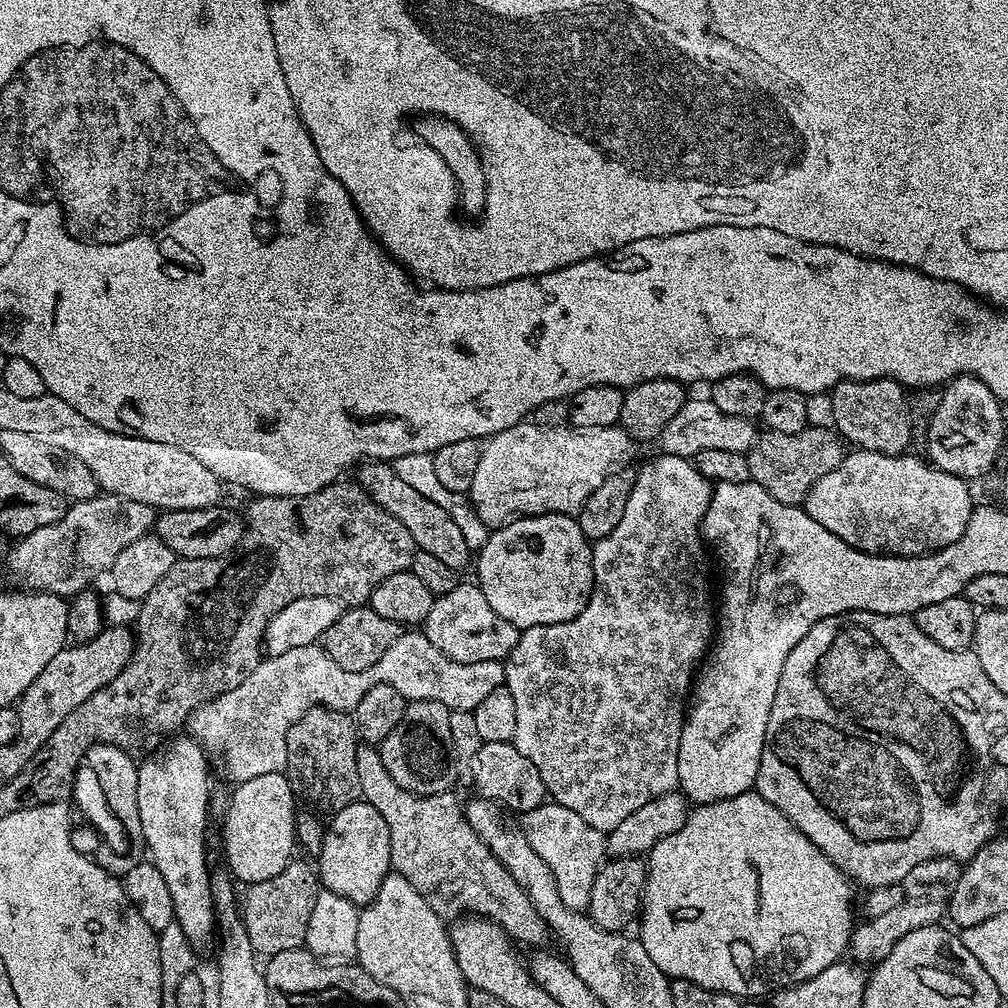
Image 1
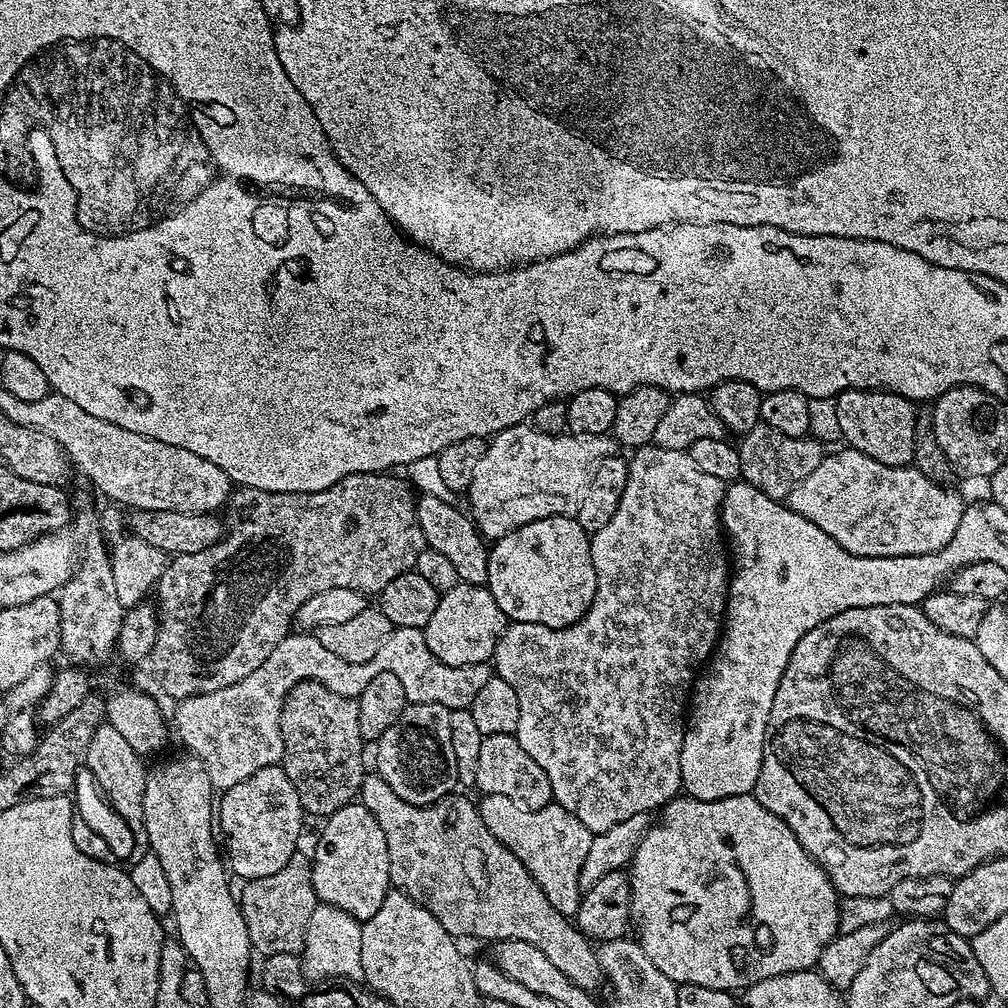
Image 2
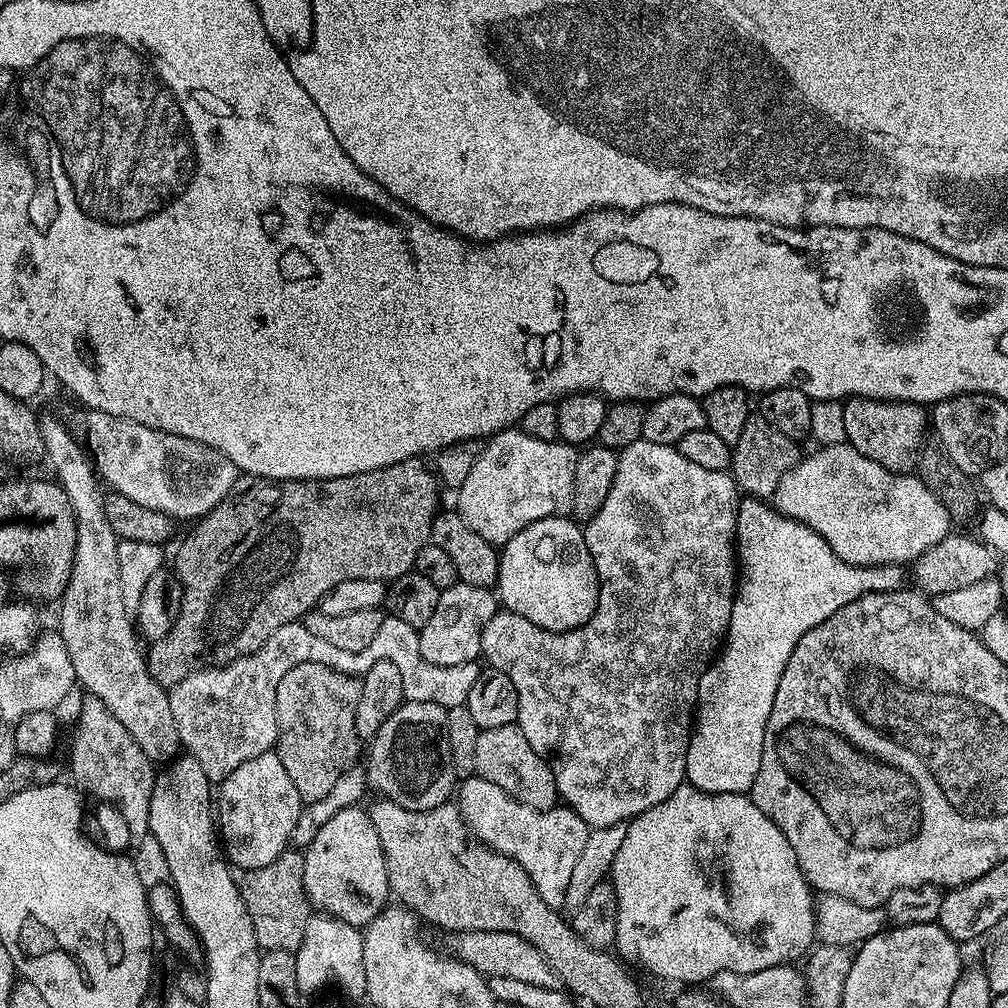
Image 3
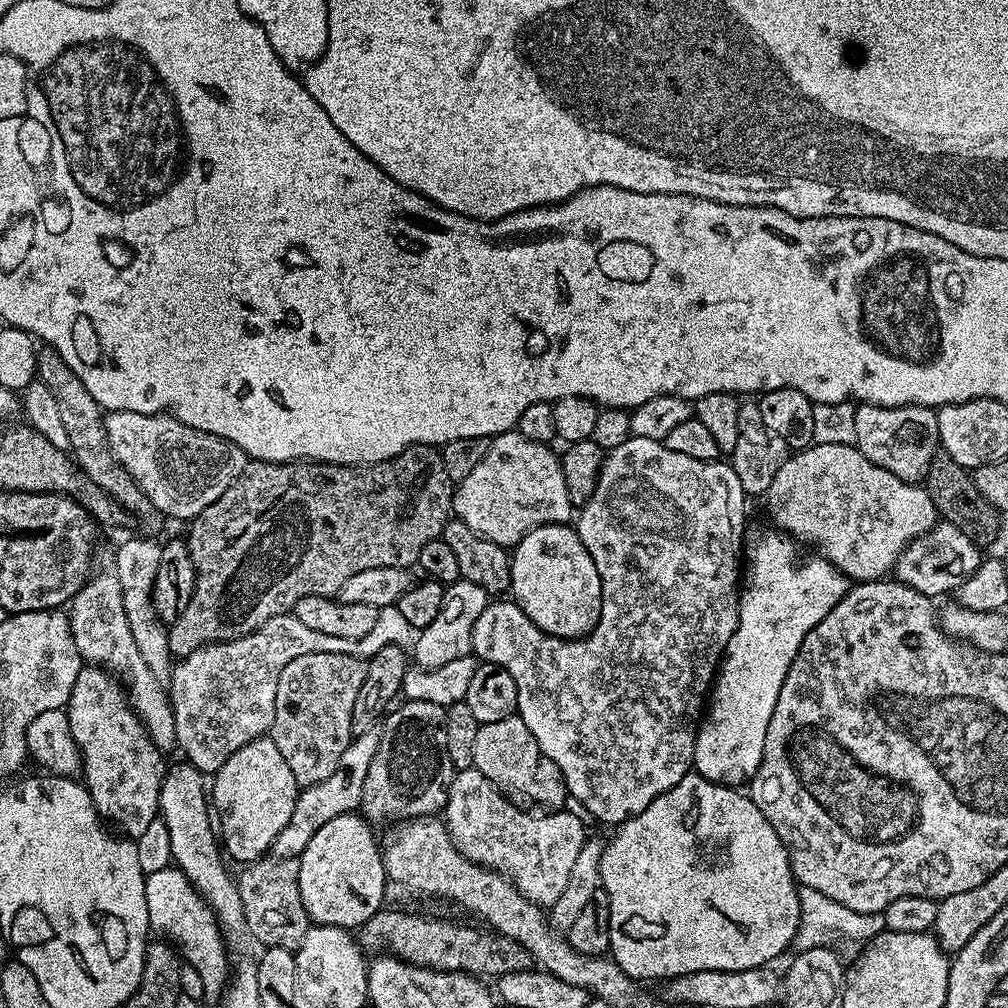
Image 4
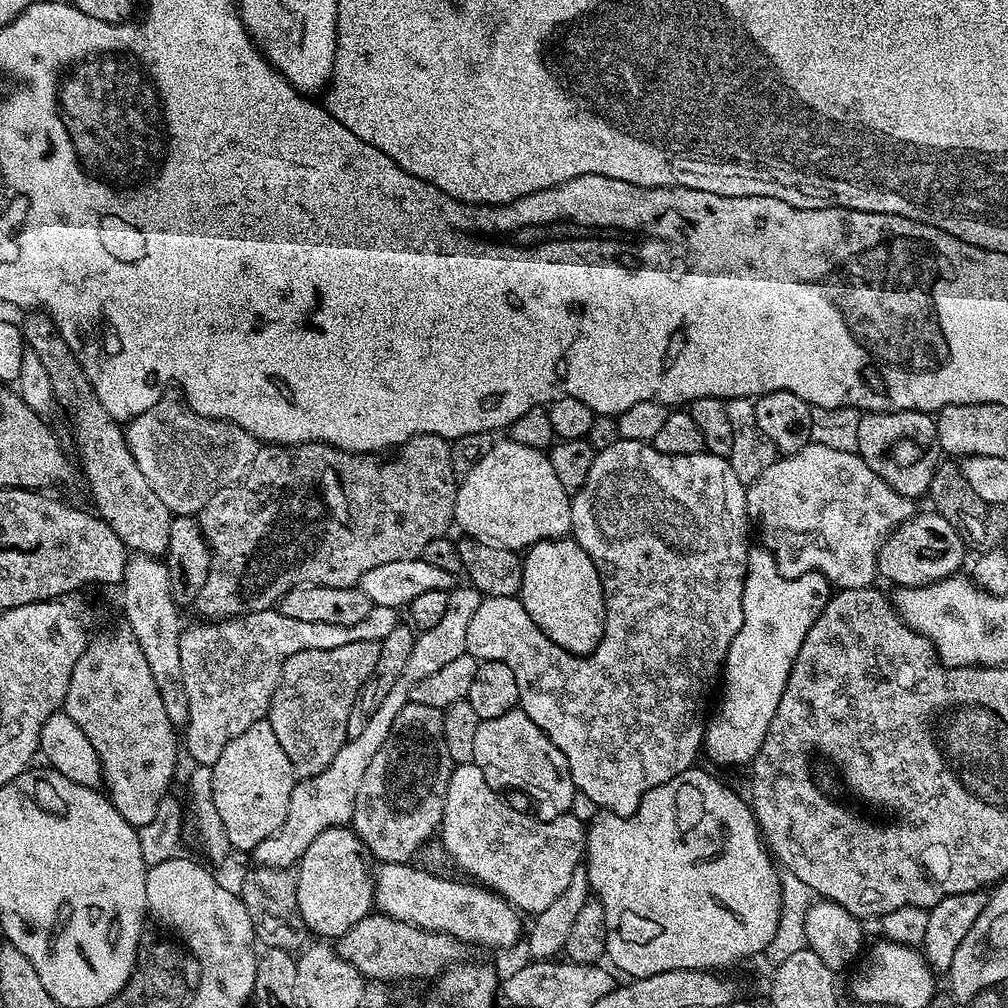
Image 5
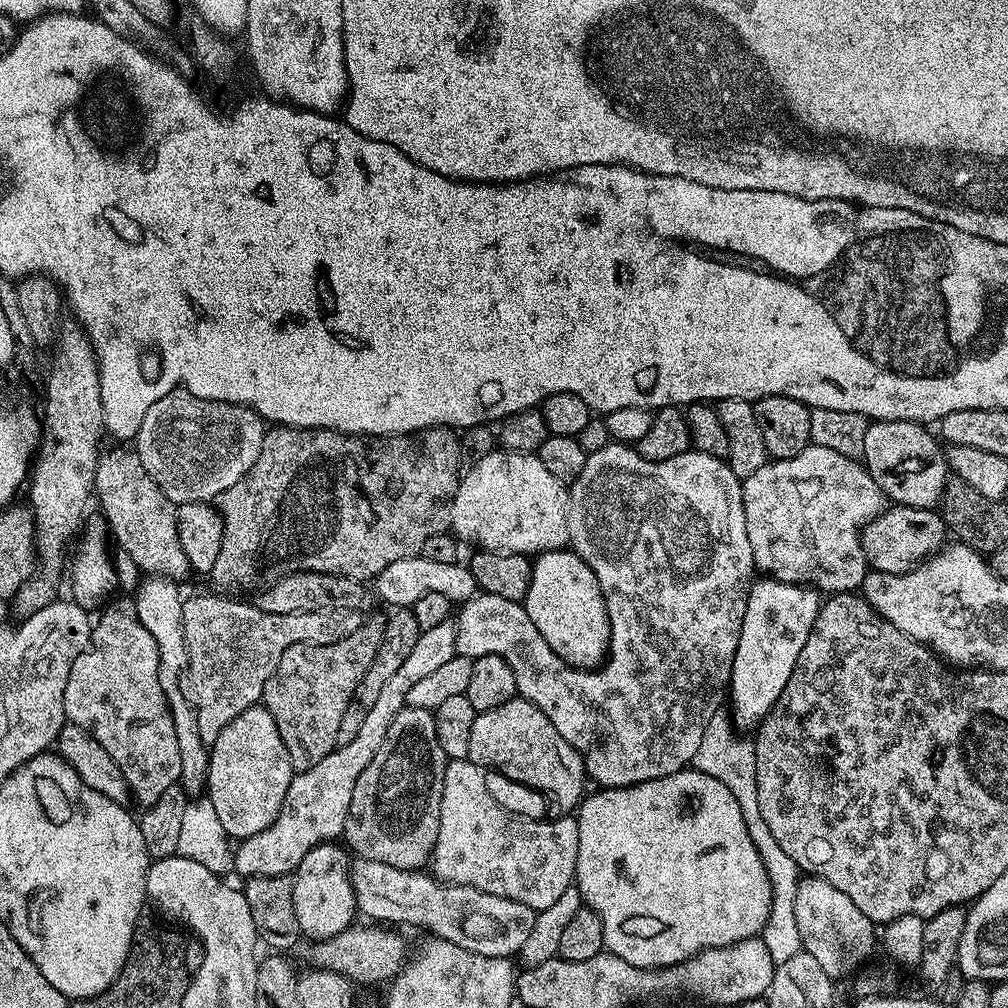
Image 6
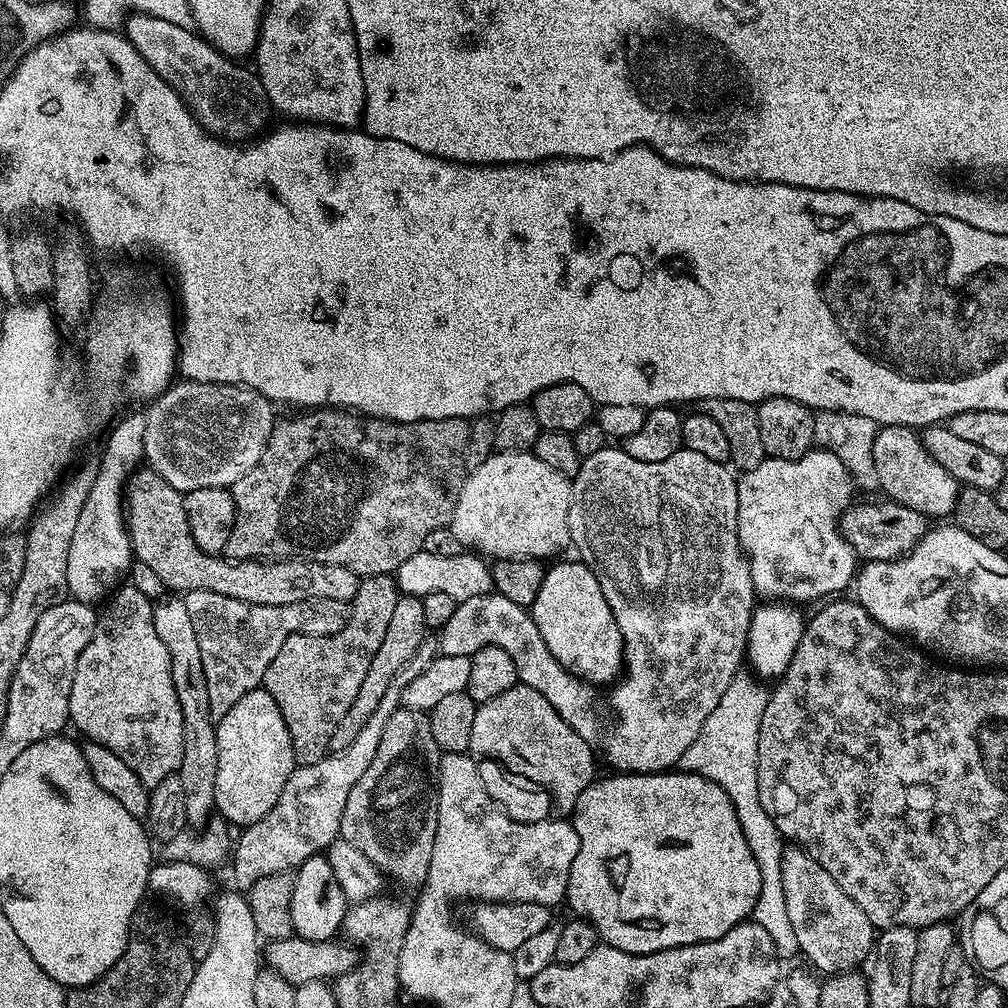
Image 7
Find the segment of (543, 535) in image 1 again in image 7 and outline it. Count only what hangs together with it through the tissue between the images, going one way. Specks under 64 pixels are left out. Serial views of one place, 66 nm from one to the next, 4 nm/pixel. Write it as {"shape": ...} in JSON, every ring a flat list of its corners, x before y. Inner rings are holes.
{"shape":[[563,560,545,571,541,589,530,607,532,620,538,626,538,634,542,634,542,642,546,642,546,650,554,654,569,676,586,680,593,686,611,685,624,667,624,636,618,630,618,622,612,613,612,601,606,595,605,585,604,588,600,585,603,584,601,577,593,569,583,562,575,564,572,560]]}

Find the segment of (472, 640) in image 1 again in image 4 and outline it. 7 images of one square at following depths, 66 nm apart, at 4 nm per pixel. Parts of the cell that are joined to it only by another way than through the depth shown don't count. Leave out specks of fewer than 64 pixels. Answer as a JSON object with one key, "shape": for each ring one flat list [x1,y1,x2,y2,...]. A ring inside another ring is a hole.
{"shape":[[458,579,444,589,442,610,434,617,430,626,419,629,416,645,410,648,410,656,418,668,441,668,446,662,454,662,454,658,462,658,472,652,472,635,474,622,482,615,482,610,490,603,490,594,482,590,482,586,474,586,474,582]]}

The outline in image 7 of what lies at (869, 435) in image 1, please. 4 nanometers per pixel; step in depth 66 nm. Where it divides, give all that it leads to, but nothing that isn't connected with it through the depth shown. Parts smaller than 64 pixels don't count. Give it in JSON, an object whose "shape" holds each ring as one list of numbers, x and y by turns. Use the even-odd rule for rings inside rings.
{"shape":[[902,424,877,427,873,456,879,491,884,491,881,493,887,499,902,506,910,506,910,510,918,510,926,518,951,517,956,508,956,498,961,485,957,484,956,479,926,451,923,439,912,432,915,431,911,427]]}

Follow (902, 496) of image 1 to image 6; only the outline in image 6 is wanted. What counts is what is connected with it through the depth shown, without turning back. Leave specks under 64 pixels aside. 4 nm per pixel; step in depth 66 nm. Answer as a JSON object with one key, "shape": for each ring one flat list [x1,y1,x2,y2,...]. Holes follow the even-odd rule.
{"shape":[[809,443,807,448,794,458,766,462,754,474,743,477,742,502,748,519,748,536,757,549,768,548,776,540,776,548,788,560,800,556,800,564,806,571,816,571,815,587,825,590,832,584,828,577,831,568,840,568,841,576,836,588,845,592,856,592,864,583,870,569,868,559,860,545,860,530,879,516,886,507,886,497,880,487,870,478,868,469,859,459,838,454,821,444],[832,520,840,520,840,528,832,528]]}

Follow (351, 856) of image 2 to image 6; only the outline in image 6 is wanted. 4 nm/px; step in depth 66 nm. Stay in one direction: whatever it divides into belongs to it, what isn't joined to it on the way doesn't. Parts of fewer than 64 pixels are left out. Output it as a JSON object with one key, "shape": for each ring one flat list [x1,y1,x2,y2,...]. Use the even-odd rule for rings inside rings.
{"shape":[[329,842,314,846,314,850,310,850,306,858,302,858,292,876,294,915,298,917,300,935,307,939,309,936,309,941,312,942,334,938,340,931,351,927,358,916,349,853,338,845,339,843]]}

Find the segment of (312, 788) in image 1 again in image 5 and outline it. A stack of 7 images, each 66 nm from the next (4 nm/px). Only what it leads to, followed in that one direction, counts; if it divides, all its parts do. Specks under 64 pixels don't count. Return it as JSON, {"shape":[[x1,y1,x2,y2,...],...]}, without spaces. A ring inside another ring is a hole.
{"shape":[[352,640,337,648,321,646,314,650,302,650,280,667,280,681,272,695,266,717,274,730,294,774,301,780,314,774,322,774,334,754,342,750,348,739,350,710,360,693,360,687,370,678,378,662,379,643,372,640]]}

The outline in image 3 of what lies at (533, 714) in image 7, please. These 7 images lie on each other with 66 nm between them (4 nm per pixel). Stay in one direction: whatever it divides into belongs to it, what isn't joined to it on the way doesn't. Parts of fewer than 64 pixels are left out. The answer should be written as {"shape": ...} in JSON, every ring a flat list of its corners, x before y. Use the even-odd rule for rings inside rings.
{"shape":[[516,724,481,730,474,762,475,775,486,778,486,782,494,782,494,786,502,786,502,790,514,797,519,804,525,804,539,812,557,807,558,793,554,774,547,760,536,753,530,742,526,742,522,730]]}

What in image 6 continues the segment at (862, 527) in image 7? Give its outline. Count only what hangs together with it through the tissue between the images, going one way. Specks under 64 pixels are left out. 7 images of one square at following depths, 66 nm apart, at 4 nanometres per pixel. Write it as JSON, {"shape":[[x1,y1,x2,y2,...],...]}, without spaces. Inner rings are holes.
{"shape":[[888,506,876,516,870,523,860,530,860,545,864,551,864,557,868,559,869,569,873,572,885,572,886,574,902,574,923,564,929,556,945,547,946,525,943,515,931,508,911,508,910,506]]}

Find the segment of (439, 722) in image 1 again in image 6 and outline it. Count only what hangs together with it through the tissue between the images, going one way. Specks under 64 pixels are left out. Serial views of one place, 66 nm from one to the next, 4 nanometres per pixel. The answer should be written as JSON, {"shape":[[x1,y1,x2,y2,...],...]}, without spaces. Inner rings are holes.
{"shape":[[403,708,390,722,378,754,370,758,370,766,362,770,362,778,354,786,344,827,347,847,356,851,357,857,386,862,398,870,423,869,438,842,442,782,448,761,438,746,435,715,427,708]]}

